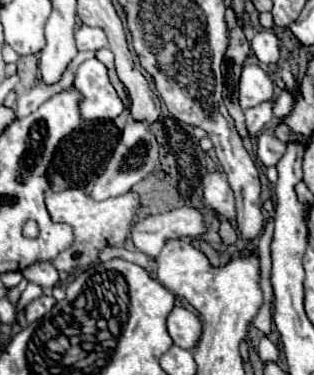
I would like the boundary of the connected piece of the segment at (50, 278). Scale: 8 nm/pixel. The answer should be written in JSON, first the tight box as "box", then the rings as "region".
{"box":[23,261,59,287],"region":[[[47,261],[47,263],[33,263],[31,267],[27,267],[23,271],[23,277],[27,281],[33,281],[41,287],[55,287],[57,281],[59,281],[59,275],[57,275],[57,269]]]}

